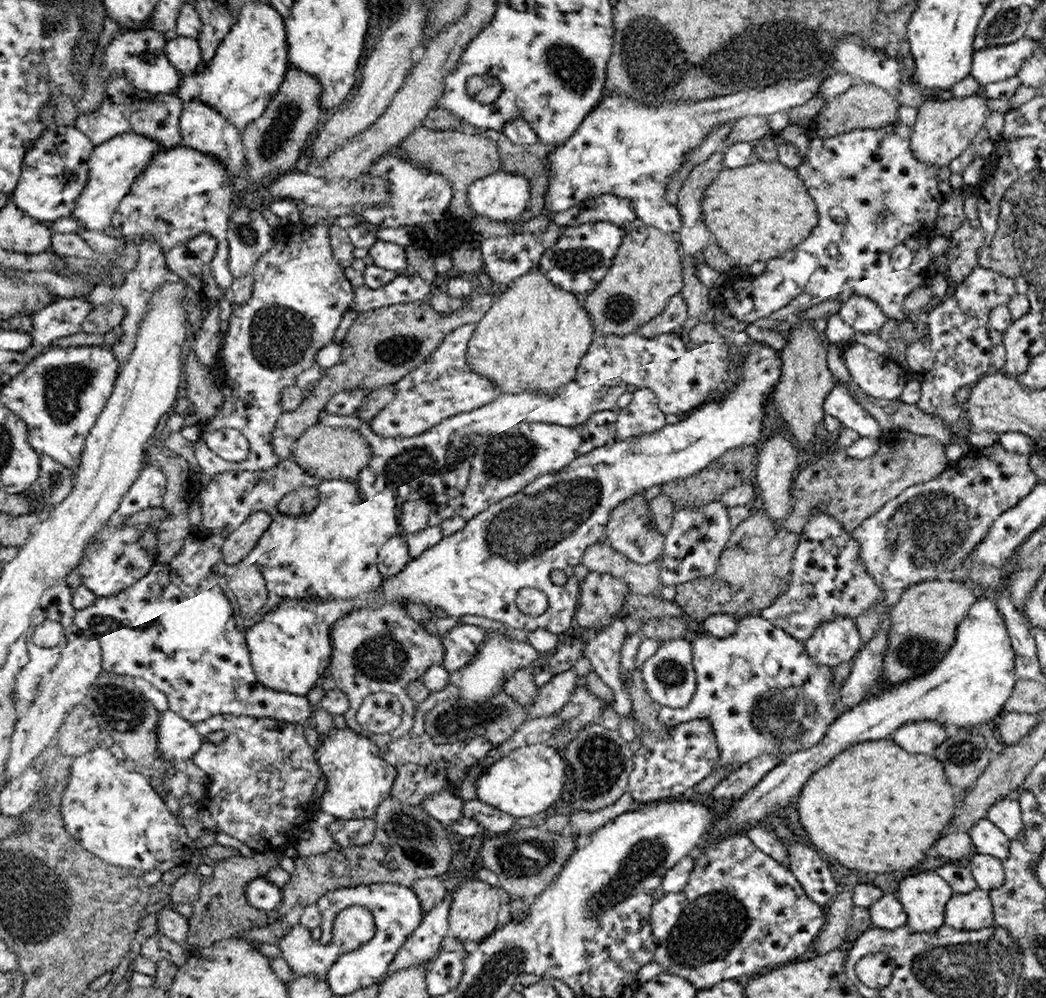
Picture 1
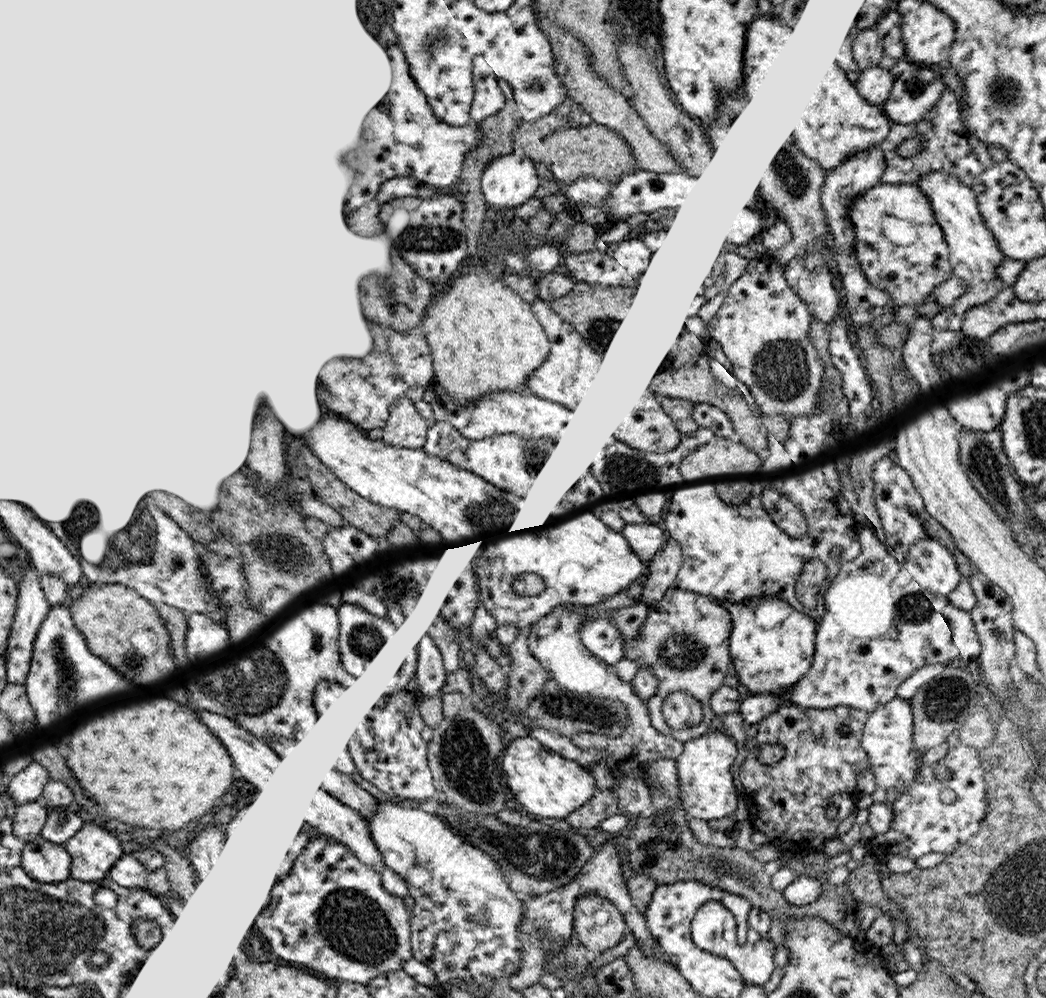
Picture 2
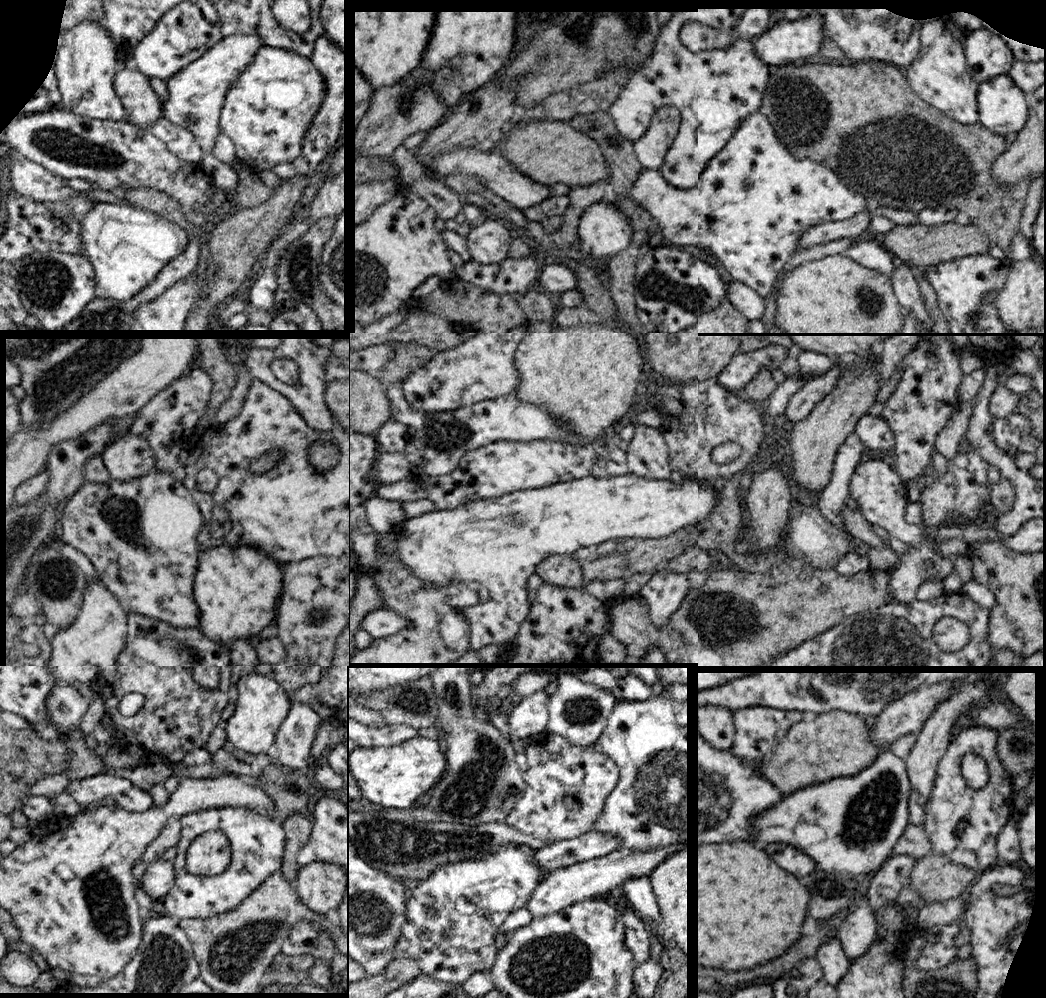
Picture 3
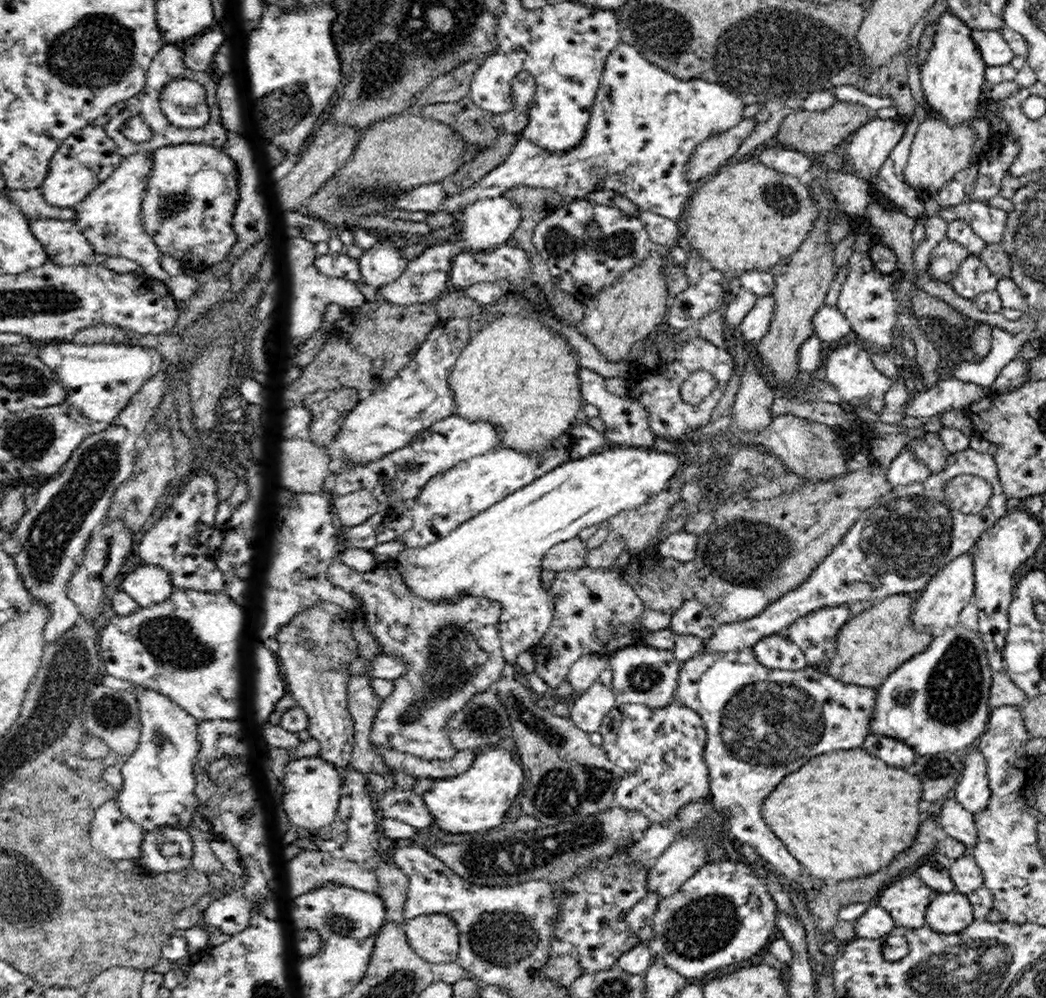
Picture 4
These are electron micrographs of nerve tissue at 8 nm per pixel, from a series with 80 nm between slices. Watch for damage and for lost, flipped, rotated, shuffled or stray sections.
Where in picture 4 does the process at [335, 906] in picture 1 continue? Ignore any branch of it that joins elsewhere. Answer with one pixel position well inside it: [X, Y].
[348, 918]

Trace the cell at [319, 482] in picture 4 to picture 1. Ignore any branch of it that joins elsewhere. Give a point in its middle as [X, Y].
[331, 454]

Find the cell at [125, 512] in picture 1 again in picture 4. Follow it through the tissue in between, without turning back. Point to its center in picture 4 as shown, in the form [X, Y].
[177, 540]

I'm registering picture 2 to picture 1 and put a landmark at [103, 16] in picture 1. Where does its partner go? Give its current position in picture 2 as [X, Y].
[958, 46]

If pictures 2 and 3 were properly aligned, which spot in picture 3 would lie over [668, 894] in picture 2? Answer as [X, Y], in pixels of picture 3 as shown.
[267, 833]

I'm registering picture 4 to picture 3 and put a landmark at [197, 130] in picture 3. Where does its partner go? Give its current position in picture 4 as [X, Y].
[131, 247]

